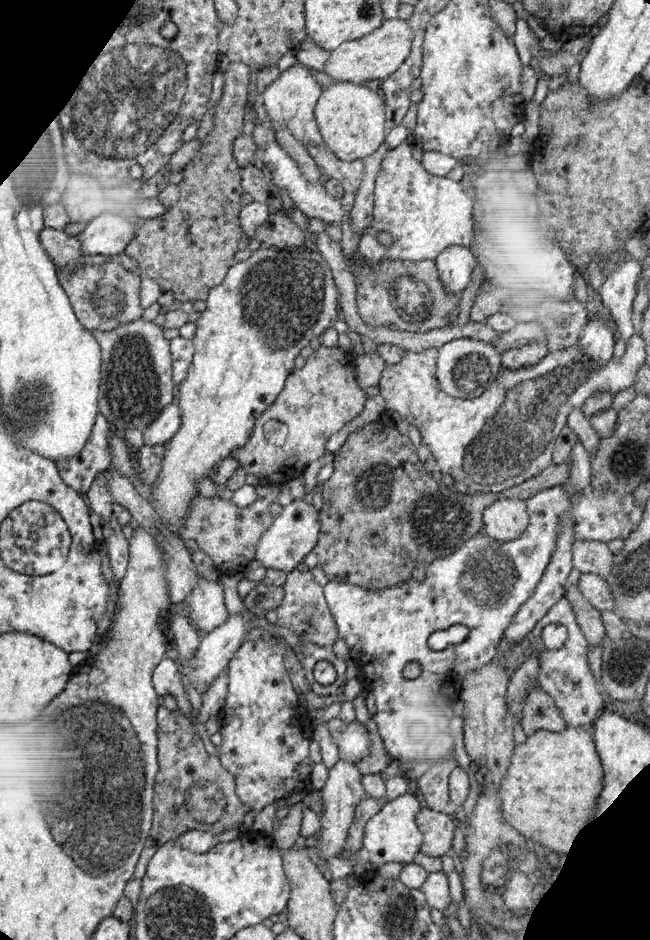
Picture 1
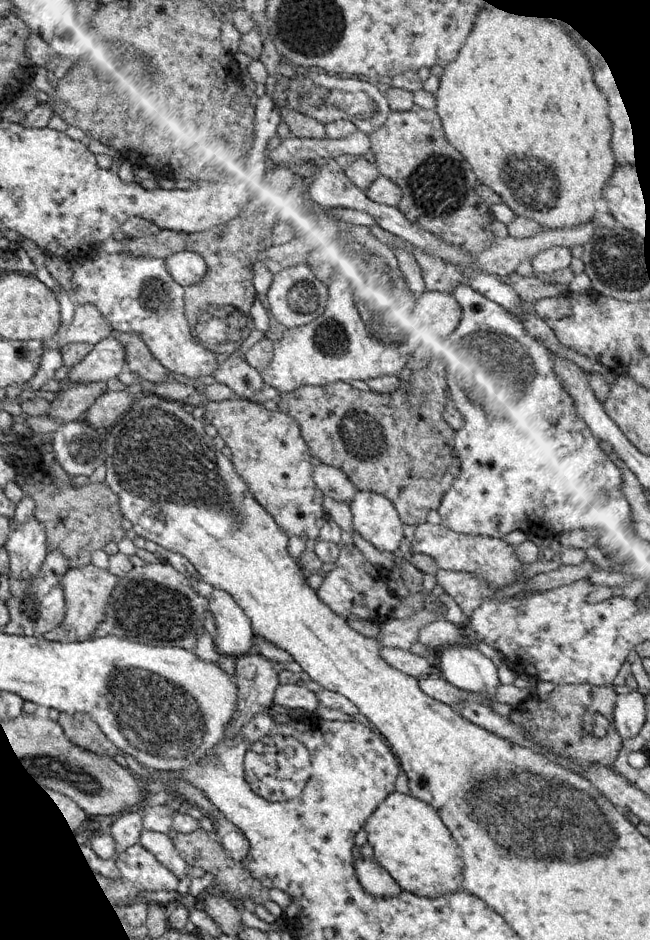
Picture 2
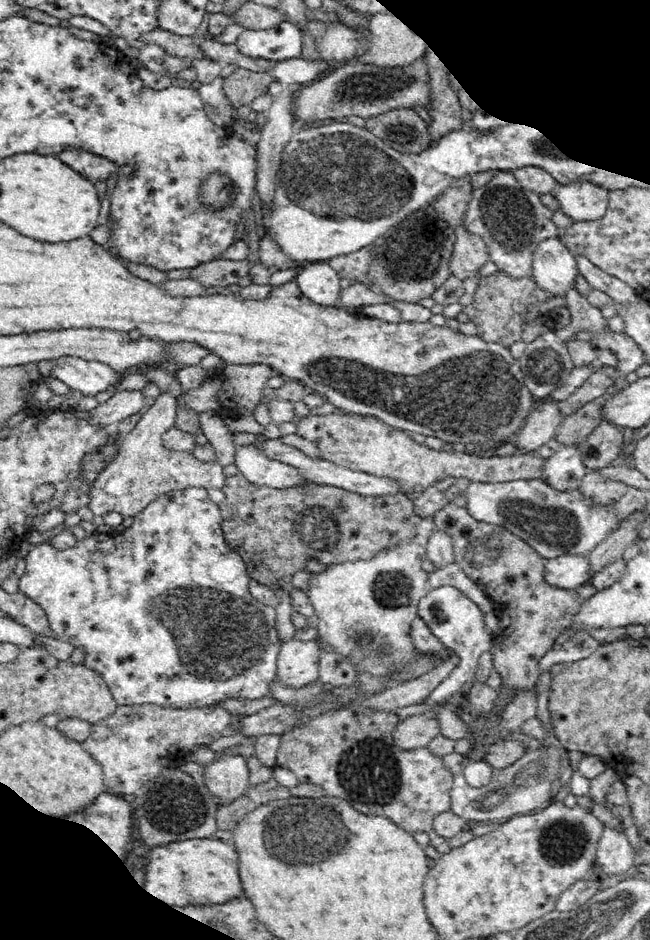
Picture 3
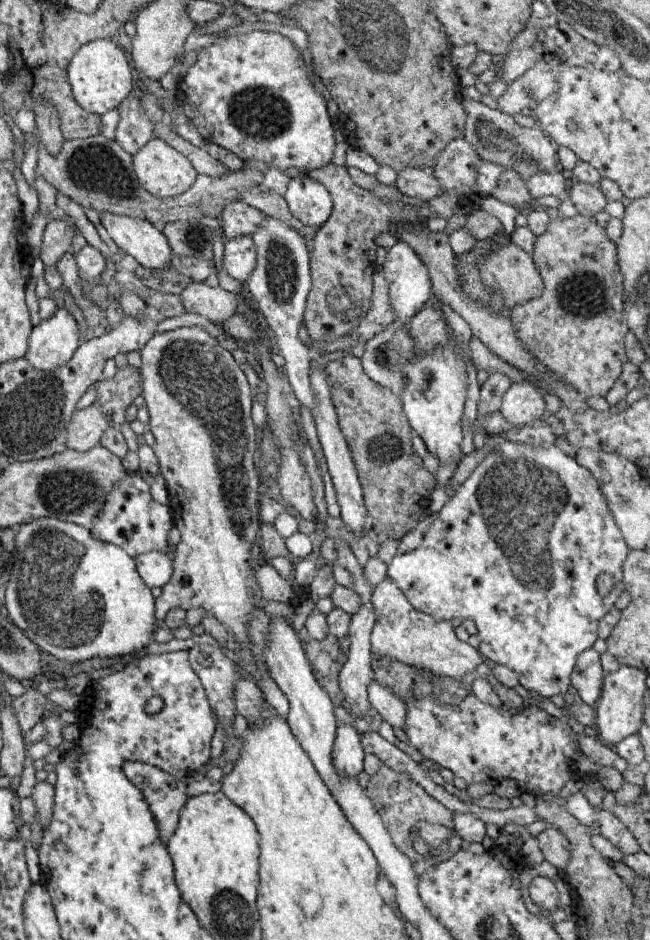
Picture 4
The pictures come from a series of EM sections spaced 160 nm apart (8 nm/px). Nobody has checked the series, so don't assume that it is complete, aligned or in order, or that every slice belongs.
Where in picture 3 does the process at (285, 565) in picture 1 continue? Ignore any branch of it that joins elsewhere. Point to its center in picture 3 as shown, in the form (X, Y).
(263, 471)

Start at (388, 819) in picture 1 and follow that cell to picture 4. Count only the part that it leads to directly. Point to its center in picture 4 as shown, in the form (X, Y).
(620, 713)

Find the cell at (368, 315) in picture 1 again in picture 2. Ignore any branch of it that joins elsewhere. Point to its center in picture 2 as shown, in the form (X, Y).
(218, 309)

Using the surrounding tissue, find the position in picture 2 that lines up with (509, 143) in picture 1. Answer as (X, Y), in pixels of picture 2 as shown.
(107, 173)

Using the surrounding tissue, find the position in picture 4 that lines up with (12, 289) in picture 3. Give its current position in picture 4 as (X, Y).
(305, 831)

